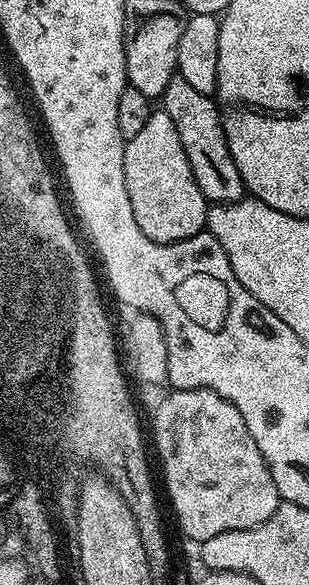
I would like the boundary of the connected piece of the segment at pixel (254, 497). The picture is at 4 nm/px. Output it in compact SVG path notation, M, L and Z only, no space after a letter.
M178 388L169 391L169 393L169 396L156 408L156 417L152 420L152 436L156 439L157 450L160 451L160 464L164 467L164 480L168 483L168 496L172 499L172 508L176 511L176 520L180 523L181 530L190 539L196 540L195 542L203 542L223 532L253 528L266 522L282 501L278 494L278 486L274 486L274 478L270 478L270 470L258 450L258 442L254 442L254 438L250 438L250 430L246 430L246 422L242 418L242 414L238 414L238 410L229 400L222 398L209 388Z

